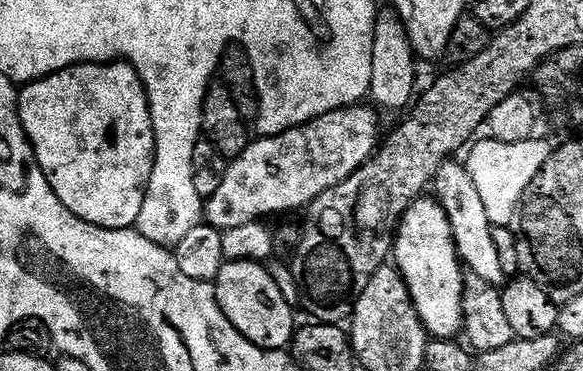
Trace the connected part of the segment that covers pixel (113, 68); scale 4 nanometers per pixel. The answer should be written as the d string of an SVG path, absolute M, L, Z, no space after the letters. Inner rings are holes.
M129 61L76 65L29 82L18 94L18 114L40 171L44 171L52 191L56 191L56 199L72 215L105 229L137 226L146 198L146 182L152 179L154 128L146 88Z

